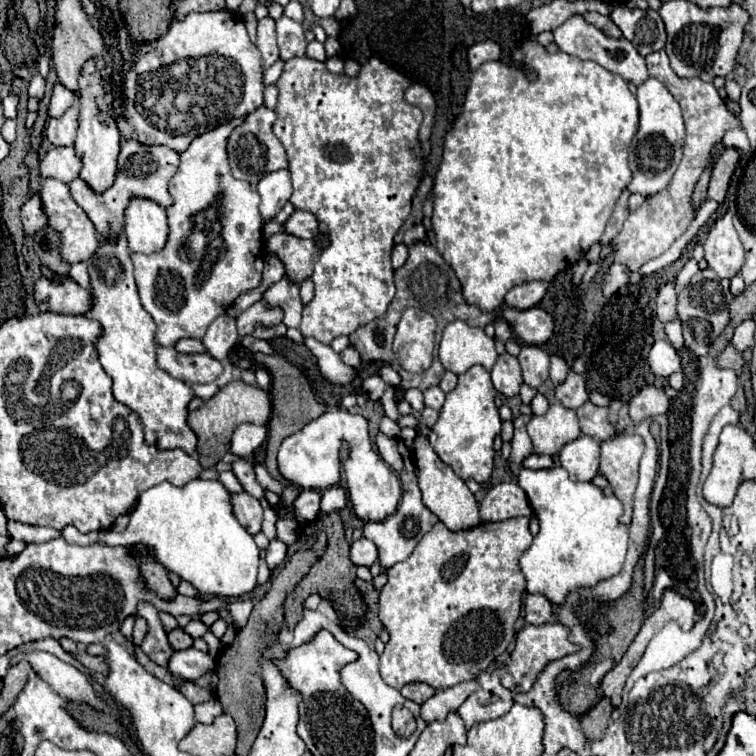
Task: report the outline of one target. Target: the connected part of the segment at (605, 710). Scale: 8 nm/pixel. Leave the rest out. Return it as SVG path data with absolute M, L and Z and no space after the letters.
M602 698L596 706L592 706L584 716L582 716L582 730L588 740L600 740L606 732L610 714L614 706L610 704L608 698Z

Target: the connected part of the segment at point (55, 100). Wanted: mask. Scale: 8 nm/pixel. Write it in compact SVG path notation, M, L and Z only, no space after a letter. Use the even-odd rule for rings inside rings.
M54 84L54 92L52 92L50 106L48 106L48 114L54 116L54 118L62 116L73 105L75 100L76 96L68 88L64 88L62 84Z

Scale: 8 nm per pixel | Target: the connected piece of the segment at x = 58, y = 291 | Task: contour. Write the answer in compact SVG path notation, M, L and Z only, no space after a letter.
M42 276L34 286L34 296L42 312L80 316L92 308L92 292L74 280L48 280Z

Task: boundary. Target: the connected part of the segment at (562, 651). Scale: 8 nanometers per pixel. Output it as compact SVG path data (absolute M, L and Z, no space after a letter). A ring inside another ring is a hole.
M548 622L544 626L530 626L526 624L518 636L516 636L516 648L512 652L512 662L508 666L508 674L512 680L506 682L506 688L512 692L528 692L532 684L536 682L538 674L554 660L560 660L572 652L576 652L576 644L570 642L568 628L564 628L560 622Z

